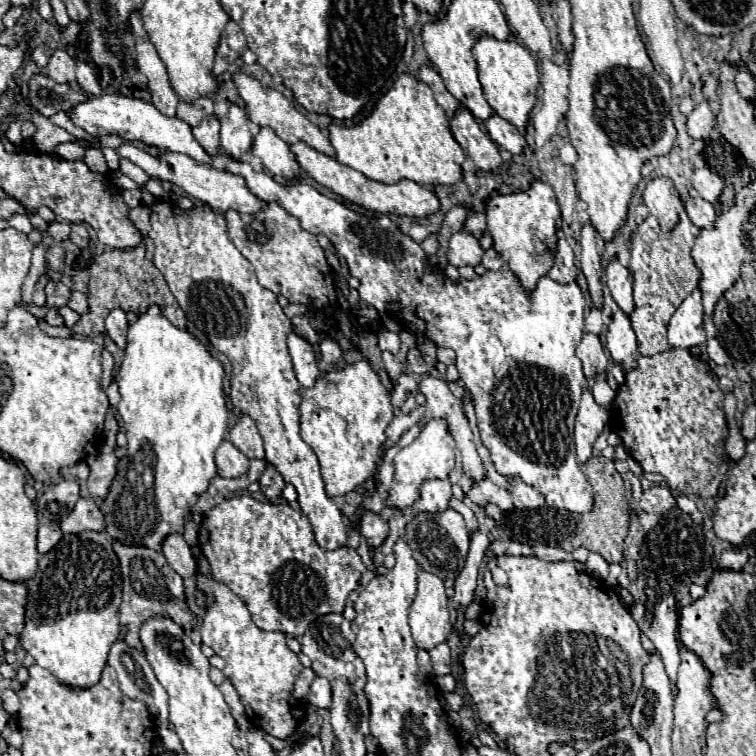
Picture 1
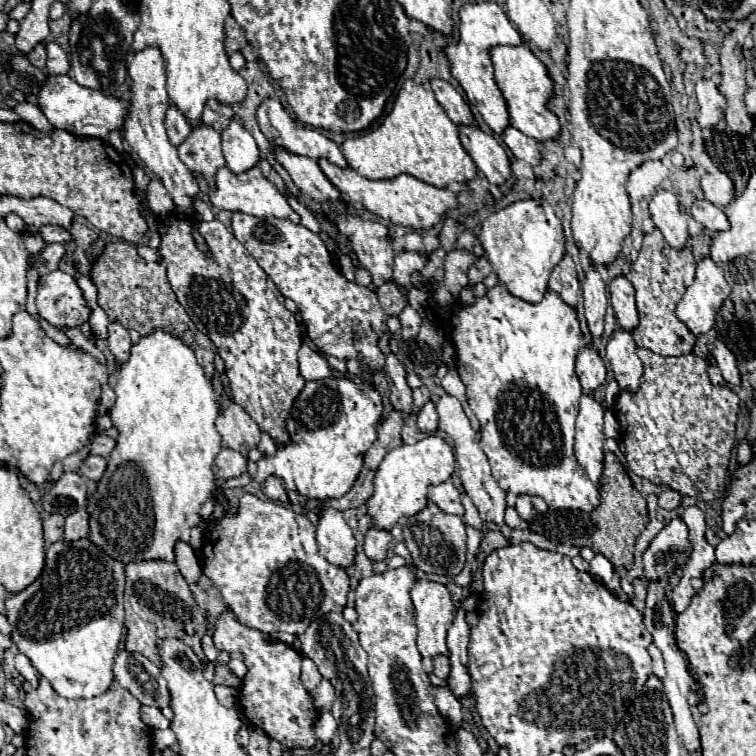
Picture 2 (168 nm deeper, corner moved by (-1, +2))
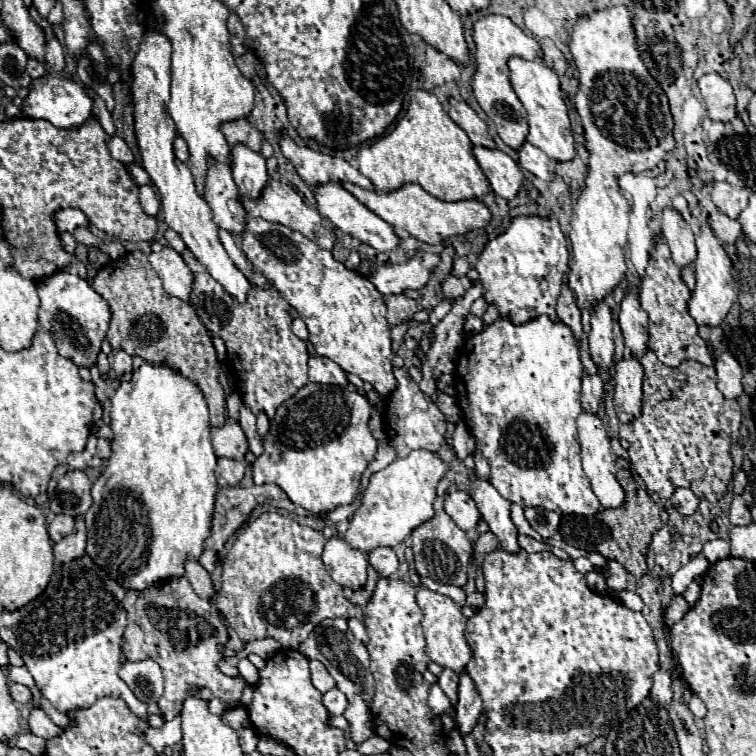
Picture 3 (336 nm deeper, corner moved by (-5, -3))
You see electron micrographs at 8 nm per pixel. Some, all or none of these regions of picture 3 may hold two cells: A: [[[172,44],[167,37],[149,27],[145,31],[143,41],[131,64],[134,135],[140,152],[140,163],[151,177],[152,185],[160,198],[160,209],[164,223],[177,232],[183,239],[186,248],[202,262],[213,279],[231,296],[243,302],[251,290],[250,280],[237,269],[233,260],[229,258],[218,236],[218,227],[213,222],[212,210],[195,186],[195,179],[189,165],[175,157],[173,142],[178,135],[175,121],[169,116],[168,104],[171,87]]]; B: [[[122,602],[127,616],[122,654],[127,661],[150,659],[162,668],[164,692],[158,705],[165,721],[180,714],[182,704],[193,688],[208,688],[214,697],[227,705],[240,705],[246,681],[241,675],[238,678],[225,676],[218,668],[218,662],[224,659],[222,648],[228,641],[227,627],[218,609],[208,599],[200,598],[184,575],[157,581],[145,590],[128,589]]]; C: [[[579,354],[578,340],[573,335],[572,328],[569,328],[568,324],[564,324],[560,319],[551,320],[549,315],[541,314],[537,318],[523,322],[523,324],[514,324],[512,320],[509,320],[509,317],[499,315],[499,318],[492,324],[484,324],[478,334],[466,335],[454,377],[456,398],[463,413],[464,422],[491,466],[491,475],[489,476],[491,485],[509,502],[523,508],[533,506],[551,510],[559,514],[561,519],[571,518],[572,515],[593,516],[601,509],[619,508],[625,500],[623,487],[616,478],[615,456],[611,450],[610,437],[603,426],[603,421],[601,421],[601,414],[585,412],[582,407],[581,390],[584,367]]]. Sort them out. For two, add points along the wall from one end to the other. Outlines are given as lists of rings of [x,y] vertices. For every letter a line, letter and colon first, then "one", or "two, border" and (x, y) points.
A: one
B: one
C: two, border (584, 411), (575, 420), (579, 457), (581, 467), (589, 480), (590, 488), (602, 508)

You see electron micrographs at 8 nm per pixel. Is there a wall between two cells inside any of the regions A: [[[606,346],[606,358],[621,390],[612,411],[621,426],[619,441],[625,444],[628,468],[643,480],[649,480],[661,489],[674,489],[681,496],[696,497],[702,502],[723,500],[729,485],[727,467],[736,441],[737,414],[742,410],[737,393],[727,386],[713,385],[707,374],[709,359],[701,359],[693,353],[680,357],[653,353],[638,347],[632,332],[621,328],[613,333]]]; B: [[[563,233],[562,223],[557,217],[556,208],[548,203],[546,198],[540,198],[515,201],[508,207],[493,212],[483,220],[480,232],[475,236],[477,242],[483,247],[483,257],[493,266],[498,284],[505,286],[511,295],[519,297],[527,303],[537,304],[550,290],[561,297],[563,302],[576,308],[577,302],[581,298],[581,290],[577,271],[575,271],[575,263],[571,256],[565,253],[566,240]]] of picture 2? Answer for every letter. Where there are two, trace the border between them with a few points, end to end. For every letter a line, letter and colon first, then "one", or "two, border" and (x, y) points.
A: two, border (638, 347), (635, 353), (642, 365), (640, 385), (635, 391), (625, 390), (621, 392)
B: two, border (566, 254), (550, 272), (547, 282), (548, 289)

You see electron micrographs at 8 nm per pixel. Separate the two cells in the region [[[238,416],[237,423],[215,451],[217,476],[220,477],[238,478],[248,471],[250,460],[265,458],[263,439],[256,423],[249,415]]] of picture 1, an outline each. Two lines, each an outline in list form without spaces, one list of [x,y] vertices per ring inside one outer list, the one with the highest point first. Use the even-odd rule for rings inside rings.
[[[238,415],[238,421],[227,432],[227,438],[249,460],[264,459],[265,449],[257,425],[249,415]]]
[[[224,438],[215,451],[217,476],[225,478],[238,478],[244,475],[250,465],[250,460],[234,444]]]

